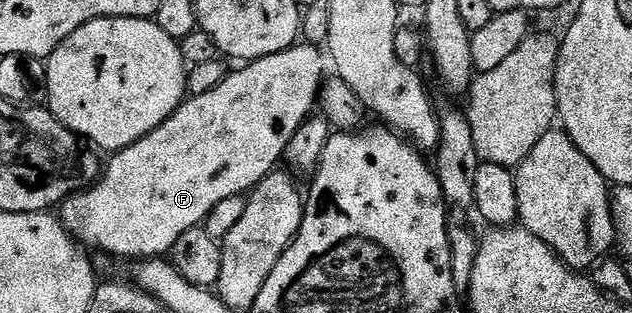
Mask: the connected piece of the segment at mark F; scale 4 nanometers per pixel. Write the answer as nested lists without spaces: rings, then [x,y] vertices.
[[[296,43],[294,48],[286,48],[283,52],[269,54],[260,60],[244,63],[242,66],[236,67],[239,68],[236,72],[235,69],[228,71],[227,77],[217,86],[213,86],[213,90],[209,90],[200,96],[184,99],[183,103],[179,105],[179,109],[161,126],[157,126],[157,130],[153,130],[145,138],[133,142],[120,152],[114,153],[108,159],[111,161],[105,164],[101,175],[94,183],[63,201],[61,219],[72,240],[82,245],[84,249],[96,248],[99,252],[108,252],[111,256],[120,256],[123,260],[135,260],[134,262],[166,257],[170,253],[171,247],[177,242],[177,238],[181,238],[181,234],[185,234],[185,230],[200,227],[213,210],[213,206],[217,206],[217,202],[225,202],[225,198],[250,193],[251,189],[256,188],[270,172],[274,172],[280,167],[293,134],[297,134],[297,130],[303,125],[303,121],[312,115],[319,98],[319,89],[325,83],[323,60],[319,57],[319,52],[320,49],[314,44]]]

